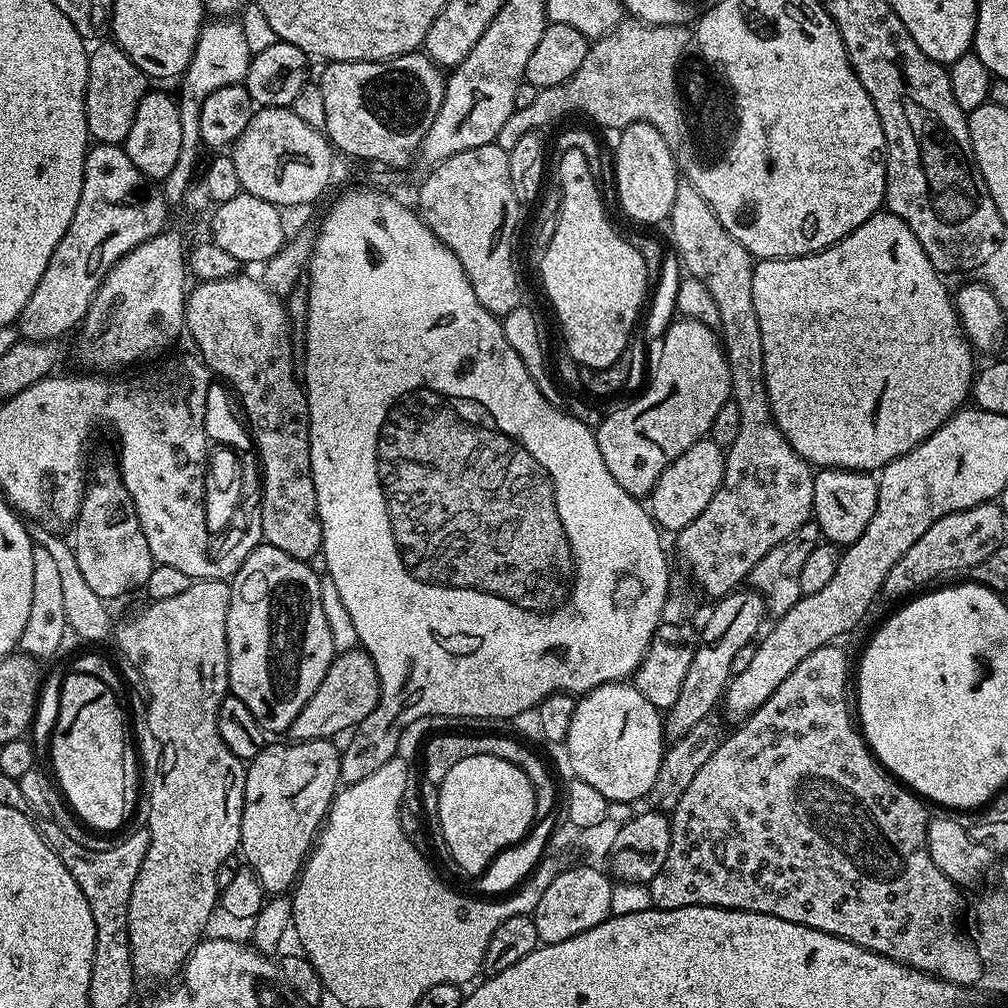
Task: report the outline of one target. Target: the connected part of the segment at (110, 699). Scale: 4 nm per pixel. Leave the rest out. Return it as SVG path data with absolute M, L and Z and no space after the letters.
M69 671L62 682L61 705L50 745L51 771L69 808L87 827L100 834L122 827L136 804L136 760L128 756L128 732L124 729L120 703L106 682L98 682L98 678L90 674Z

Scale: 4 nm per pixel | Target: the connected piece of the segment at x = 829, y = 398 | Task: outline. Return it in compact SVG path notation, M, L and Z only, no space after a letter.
M875 212L858 230L854 230L837 244L812 252L809 256L787 256L785 260L755 261L752 289L754 290L754 314L758 314L758 330L762 330L762 354L766 366L766 390L770 398L770 410L778 430L794 446L794 450L807 464L821 468L845 468L855 472L875 473L885 468L894 458L914 450L938 426L946 423L955 412L965 407L972 390L974 367L973 349L964 329L960 327L960 316L956 313L953 293L944 285L945 277L926 258L922 242L914 238L914 230L892 212Z

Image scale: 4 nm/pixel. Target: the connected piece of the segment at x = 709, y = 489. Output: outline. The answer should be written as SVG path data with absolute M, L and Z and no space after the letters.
M705 438L694 442L686 454L682 454L658 478L658 482L652 487L650 493L650 511L652 519L665 533L675 534L681 532L706 506L710 506L710 498L720 488L720 483L724 477L724 457L725 449L717 446L711 438Z

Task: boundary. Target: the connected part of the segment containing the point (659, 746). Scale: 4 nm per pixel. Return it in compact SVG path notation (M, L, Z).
M631 683L603 684L577 699L567 746L575 779L594 786L613 805L643 801L658 778L658 766L662 766L666 751L661 709L646 702Z

